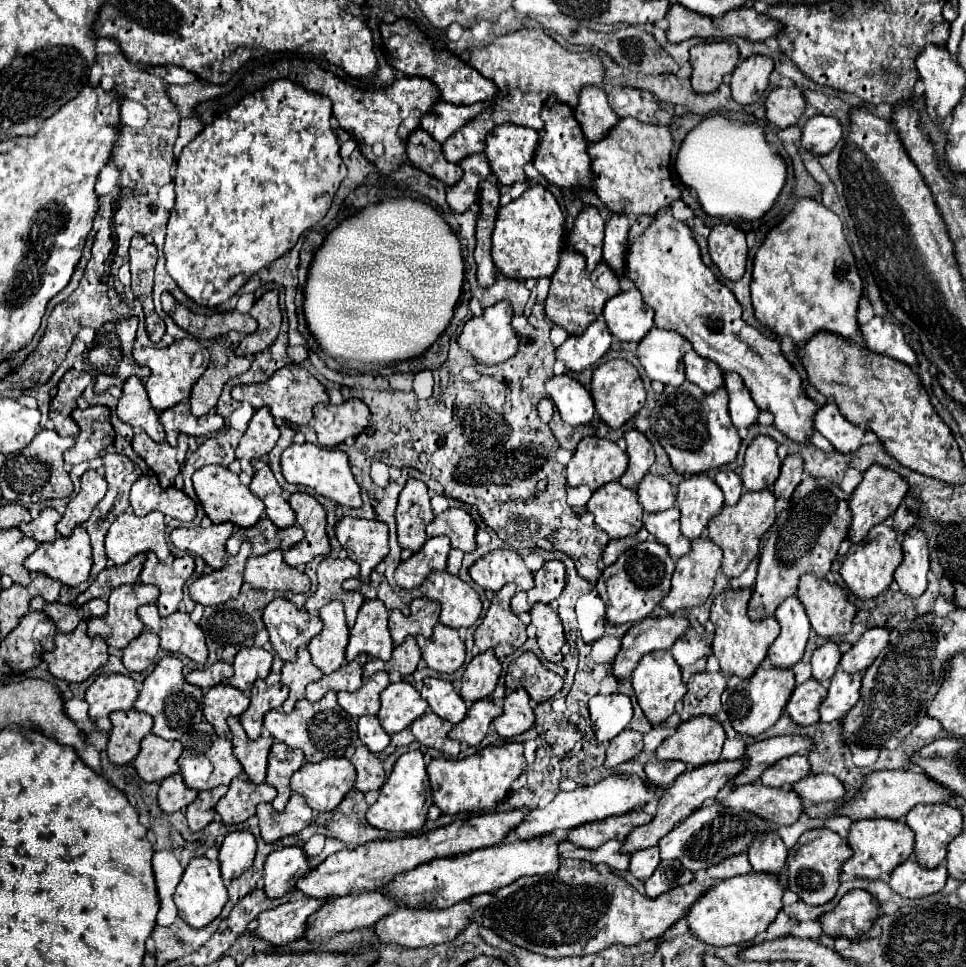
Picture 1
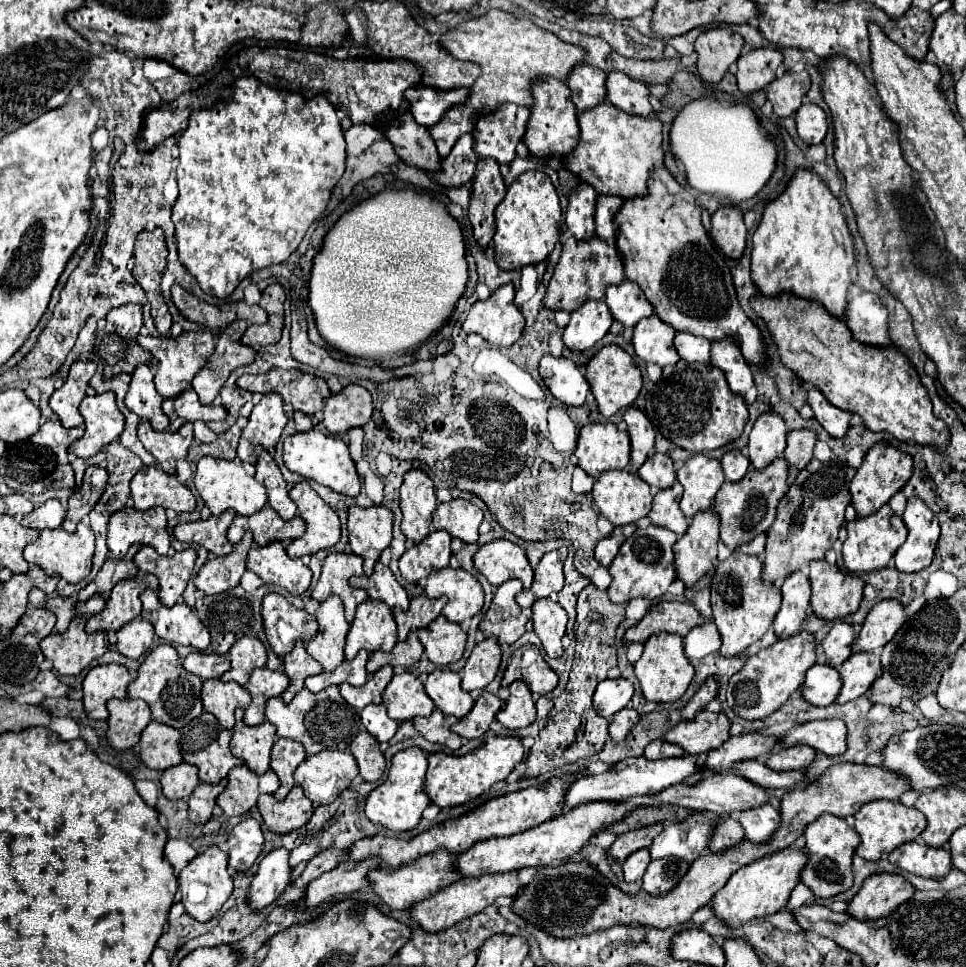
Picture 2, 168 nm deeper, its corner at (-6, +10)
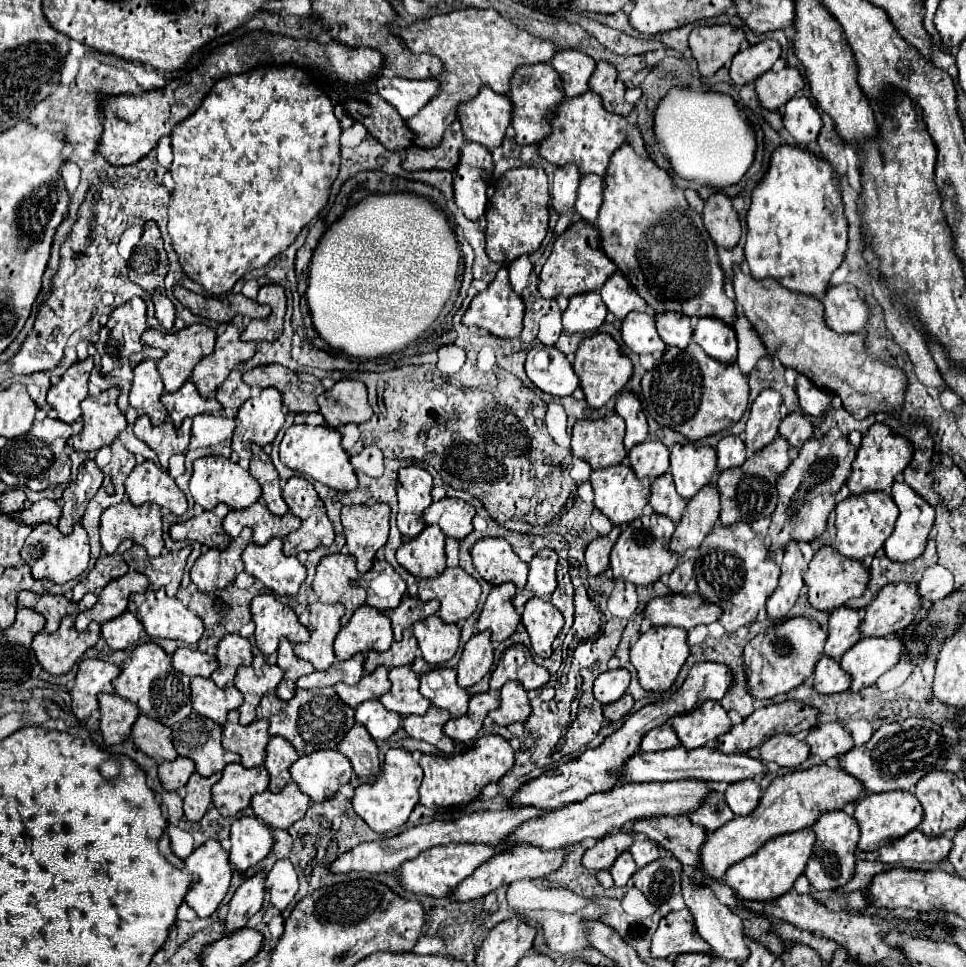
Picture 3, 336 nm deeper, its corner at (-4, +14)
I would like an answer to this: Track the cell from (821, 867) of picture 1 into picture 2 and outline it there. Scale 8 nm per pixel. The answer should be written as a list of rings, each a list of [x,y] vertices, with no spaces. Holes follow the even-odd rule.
[[[823,814],[815,822],[811,822],[805,830],[805,852],[809,854],[809,862],[801,872],[801,882],[813,890],[817,898],[837,896],[853,886],[851,858],[859,846],[859,834],[851,828],[845,818]]]

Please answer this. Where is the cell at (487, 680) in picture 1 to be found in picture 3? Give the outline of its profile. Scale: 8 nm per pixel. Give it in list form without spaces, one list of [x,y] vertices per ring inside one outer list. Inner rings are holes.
[[[491,632],[475,634],[463,648],[461,662],[457,666],[457,682],[461,688],[471,688],[477,684],[493,666],[493,644]]]

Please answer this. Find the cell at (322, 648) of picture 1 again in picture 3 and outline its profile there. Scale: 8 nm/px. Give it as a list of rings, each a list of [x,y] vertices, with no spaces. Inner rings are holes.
[[[309,604],[301,614],[299,620],[309,626],[311,638],[309,642],[297,644],[295,654],[303,660],[309,660],[315,670],[327,670],[335,662],[333,642],[341,628],[339,620],[343,616],[341,604]]]

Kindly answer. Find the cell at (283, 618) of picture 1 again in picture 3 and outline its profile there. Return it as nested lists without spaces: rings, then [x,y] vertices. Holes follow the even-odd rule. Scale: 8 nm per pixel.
[[[271,594],[255,596],[251,602],[251,614],[257,626],[255,642],[265,656],[277,652],[281,638],[287,638],[295,644],[307,642],[309,638],[309,630],[299,622],[295,610],[287,604],[281,604]]]

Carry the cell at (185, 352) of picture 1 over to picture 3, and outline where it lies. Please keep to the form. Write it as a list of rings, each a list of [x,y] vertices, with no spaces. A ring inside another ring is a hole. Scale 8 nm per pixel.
[[[193,324],[193,326],[187,326],[187,328],[179,330],[179,332],[161,332],[161,330],[151,330],[151,328],[145,330],[145,334],[141,336],[143,342],[153,346],[153,348],[161,348],[165,352],[165,356],[157,362],[165,392],[175,392],[175,390],[179,390],[179,386],[183,386],[183,382],[189,380],[195,364],[201,358],[205,358],[207,354],[213,352],[215,336],[217,334],[205,324]]]

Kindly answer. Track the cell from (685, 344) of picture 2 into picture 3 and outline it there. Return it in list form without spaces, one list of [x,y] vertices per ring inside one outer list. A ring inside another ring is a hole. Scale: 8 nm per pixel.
[[[657,314],[657,326],[659,326],[659,336],[663,342],[669,346],[675,346],[679,350],[685,350],[693,338],[693,326],[691,318],[685,314]]]

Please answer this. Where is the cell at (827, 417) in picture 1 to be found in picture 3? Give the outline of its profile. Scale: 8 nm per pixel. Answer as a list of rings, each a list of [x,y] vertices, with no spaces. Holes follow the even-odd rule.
[[[799,376],[797,378],[797,396],[799,396],[799,404],[803,408],[805,414],[815,416],[815,418],[825,418],[825,412],[831,406],[831,394],[819,390],[809,378]]]

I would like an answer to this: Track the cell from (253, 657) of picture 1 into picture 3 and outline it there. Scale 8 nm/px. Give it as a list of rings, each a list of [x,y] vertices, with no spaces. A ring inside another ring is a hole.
[[[239,634],[225,636],[217,646],[217,660],[219,660],[219,668],[211,674],[211,680],[219,688],[227,688],[233,684],[239,666],[251,666],[253,662],[251,642]]]

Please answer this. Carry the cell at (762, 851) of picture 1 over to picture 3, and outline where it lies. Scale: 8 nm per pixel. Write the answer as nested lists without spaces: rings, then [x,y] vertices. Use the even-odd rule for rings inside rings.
[[[747,780],[747,782],[729,784],[725,790],[725,800],[729,808],[735,812],[735,816],[749,816],[759,806],[761,794],[763,794],[761,786],[753,780]]]

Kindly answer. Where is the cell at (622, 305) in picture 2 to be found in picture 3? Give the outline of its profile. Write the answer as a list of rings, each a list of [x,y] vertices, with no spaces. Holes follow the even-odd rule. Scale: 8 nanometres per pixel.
[[[615,272],[603,284],[601,298],[603,298],[607,310],[613,312],[615,318],[619,318],[619,320],[625,320],[625,316],[633,310],[639,310],[639,312],[647,310],[647,302],[643,298],[639,298],[637,290],[619,272]]]

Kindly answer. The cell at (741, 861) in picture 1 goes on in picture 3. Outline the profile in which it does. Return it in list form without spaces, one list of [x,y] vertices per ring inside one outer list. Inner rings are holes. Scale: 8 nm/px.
[[[713,792],[707,796],[707,800],[703,802],[703,806],[699,810],[689,814],[689,818],[693,824],[703,826],[711,834],[717,828],[721,828],[723,824],[727,824],[729,820],[733,820],[735,814],[731,814],[731,808],[727,806],[723,792]]]

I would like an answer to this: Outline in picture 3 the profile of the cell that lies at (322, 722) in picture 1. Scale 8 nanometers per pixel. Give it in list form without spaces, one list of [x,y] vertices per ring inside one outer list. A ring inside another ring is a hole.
[[[297,688],[295,696],[287,702],[275,694],[267,694],[261,698],[261,704],[257,706],[257,718],[269,720],[269,734],[283,736],[285,740],[289,740],[301,756],[321,748],[337,748],[343,736],[355,724],[353,708],[347,706],[333,688]]]

